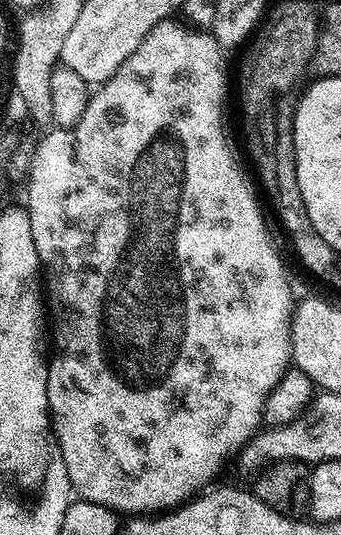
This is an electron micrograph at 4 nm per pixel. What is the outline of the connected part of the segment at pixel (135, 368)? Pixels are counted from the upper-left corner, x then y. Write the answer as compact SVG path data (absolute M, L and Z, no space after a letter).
M170 19L170 20L168 20L168 21L161 21L161 22L160 22L160 23L158 23L158 25L156 25L156 26L155 26L155 27L151 27L151 31L150 31L150 32L149 32L149 34L147 34L147 35L146 35L146 36L145 36L145 38L144 38L144 39L143 39L143 43L139 43L139 47L135 47L135 51L134 51L134 52L133 52L133 53L132 53L132 55L131 55L131 56L130 56L130 57L129 57L129 58L128 58L128 59L126 59L126 61L125 61L125 62L124 62L124 63L122 63L122 65L121 65L121 66L120 66L120 67L119 67L119 71L115 71L115 75L114 75L114 76L113 76L113 78L111 78L111 80L110 80L110 81L106 81L106 82L104 82L104 84L102 84L102 85L101 85L101 86L100 86L100 88L98 88L98 89L101 89L101 90L99 90L99 91L98 91L98 93L97 93L97 90L96 90L96 92L94 92L94 93L93 93L93 94L92 94L92 96L90 96L90 98L89 98L89 102L88 102L88 103L87 103L87 111L83 111L83 119L79 119L79 123L78 123L78 124L77 124L77 125L75 125L75 126L73 126L73 128L72 128L72 129L62 129L62 128L60 128L60 127L53 127L53 128L51 128L51 129L49 129L49 131L48 131L48 132L46 132L46 133L45 133L45 134L44 134L44 136L42 136L42 137L41 137L41 138L40 138L40 140L39 140L39 141L38 141L38 142L37 142L37 148L36 148L36 149L35 149L35 151L34 151L34 159L33 159L33 162L32 162L32 163L31 163L31 164L30 164L30 169L29 169L29 172L28 172L28 176L27 176L27 184L28 184L28 183L29 183L29 205L28 205L28 204L27 204L27 212L28 212L28 214L29 214L29 218L30 218L30 219L31 219L31 235L32 235L32 237L33 237L33 238L35 238L35 251L36 251L36 252L37 252L37 258L38 258L38 259L40 259L40 261L41 261L41 268L42 268L42 270L43 270L43 277L44 277L44 280L45 280L45 281L46 281L46 282L47 282L47 313L48 313L48 316L49 316L49 317L50 317L50 318L51 318L51 345L52 345L52 348L53 348L53 345L54 345L54 347L55 347L55 348L57 348L57 354L55 354L55 355L54 355L54 357L51 357L51 360L50 360L50 361L49 361L49 362L48 362L48 366L49 366L49 374L48 374L48 375L47 375L47 399L48 399L48 400L49 400L49 419L50 419L50 421L52 421L52 423L53 423L53 433L54 433L54 434L55 434L55 435L56 435L56 436L57 436L57 442L58 442L58 443L59 443L59 447L60 447L60 448L61 448L61 450L62 450L62 451L63 451L63 463L67 463L67 475L68 475L68 476L69 476L69 477L70 477L70 483L71 483L71 485L72 485L72 492L73 492L73 493L74 493L74 494L76 494L76 496L77 496L77 497L78 497L78 498L80 498L80 500L82 500L82 501L90 501L90 502L91 502L91 503L99 503L99 504L100 504L100 505L102 505L102 506L103 506L103 507L107 507L107 508L108 508L108 509L112 509L112 510L113 510L113 512L114 512L114 513L116 513L116 514L118 514L118 515L156 515L156 514L158 514L158 513L160 513L160 512L162 512L162 511L168 511L168 510L171 510L171 509L176 509L176 508L177 508L177 506L178 506L178 505L184 505L184 504L185 504L185 502L186 502L186 501L188 501L188 500L190 500L190 498L192 498L192 497L193 497L193 496L194 496L194 494L196 494L196 493L197 493L197 492L198 492L198 491L201 491L201 490L204 490L204 489L205 489L205 488L206 488L206 486L208 486L208 485L209 485L209 484L210 484L210 482L209 482L209 483L208 483L208 481L209 481L209 480L211 480L211 479L212 479L212 477L213 477L213 475L214 475L214 474L215 474L215 473L216 473L216 471L217 471L217 469L218 469L218 468L219 468L219 467L220 467L220 465L221 465L221 460L223 460L223 459L224 459L224 457L225 457L225 456L227 456L227 455L228 455L228 453L233 453L233 452L234 452L234 453L233 453L233 454L236 454L236 453L237 453L237 452L238 452L238 450L240 450L240 449L241 449L241 448L242 448L242 447L243 447L243 446L245 446L245 445L247 445L247 444L248 444L248 443L249 443L249 442L250 442L250 441L252 441L252 440L253 440L253 438L254 438L254 436L255 436L255 434L256 434L256 433L257 433L257 432L258 432L258 429L259 429L259 426L260 426L260 425L261 425L261 424L262 424L262 420L261 420L261 416L262 416L262 415L263 415L263 403L264 403L264 402L265 402L265 400L266 400L266 399L267 399L267 395L268 395L268 394L269 394L269 393L270 393L270 391L272 391L272 389L273 389L273 388L274 388L274 387L275 387L275 383L279 383L279 379L280 379L280 378L281 378L281 376L283 376L283 374L285 374L285 370L286 370L286 369L288 369L288 368L290 368L290 365L291 365L291 354L292 354L292 351L293 351L293 348L292 348L292 347L291 347L291 331L290 331L290 330L289 330L289 326L290 326L290 324L291 324L291 314L292 314L292 312L293 312L293 310L294 310L294 308L295 308L295 296L294 296L294 297L293 297L293 293L292 293L292 291L291 291L291 290L289 290L289 281L288 281L288 279L287 279L287 278L285 278L285 265L284 265L284 263L283 263L283 262L281 262L281 257L280 257L280 255L279 255L279 254L277 254L277 245L276 245L276 243L275 243L275 242L273 242L273 237L272 237L272 235L271 235L271 234L269 234L269 229L268 229L268 227L267 227L267 226L265 226L265 217L264 217L264 215L263 215L263 214L261 214L261 205L260 205L260 203L259 203L259 202L257 202L257 193L256 193L256 191L255 191L255 190L253 190L253 185L254 185L254 182L253 182L253 181L252 181L252 180L251 180L251 177L250 177L250 181L251 181L251 182L249 182L249 177L248 177L248 175L247 175L247 174L245 174L245 173L244 173L244 171L243 171L243 170L241 170L241 169L240 169L240 167L239 167L239 166L237 166L237 157L236 157L236 155L235 155L235 154L233 154L233 149L232 149L232 147L231 147L231 146L229 146L229 137L228 137L228 135L227 135L227 134L225 134L225 121L224 121L224 119L223 119L223 118L221 118L221 108L223 108L223 107L224 107L224 105L225 105L225 61L224 61L224 59L223 59L223 58L221 58L221 53L222 53L222 54L223 54L223 49L222 49L222 46L220 46L220 45L218 45L218 44L217 44L217 40L215 40L215 38L214 38L214 37L213 37L213 35L212 35L212 32L209 32L209 31L194 31L194 30L193 30L193 29L192 29L192 28L189 28L189 27L188 27L188 26L185 26L185 25L184 25L184 24L181 24L181 25L182 25L182 26L181 26L181 25L179 25L179 24L178 24L178 23L177 23L177 22L176 22L176 21L178 21L178 20L175 20L175 19Z

